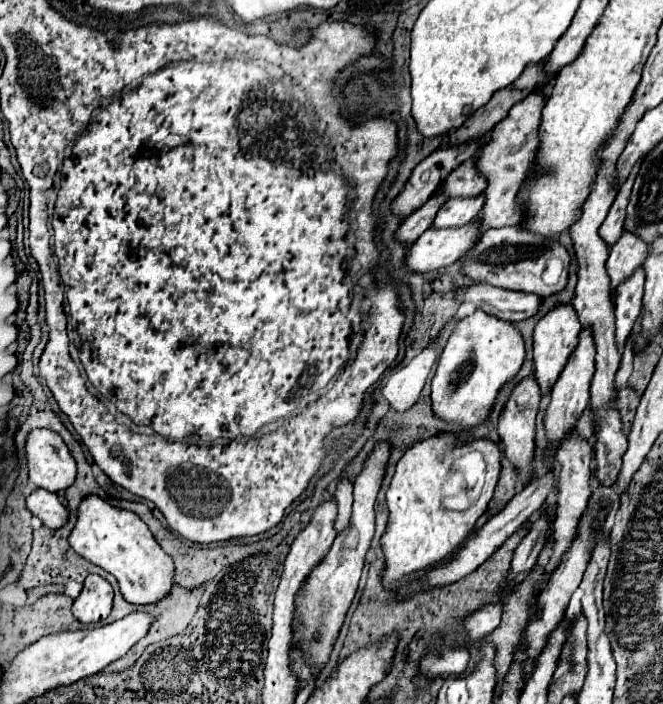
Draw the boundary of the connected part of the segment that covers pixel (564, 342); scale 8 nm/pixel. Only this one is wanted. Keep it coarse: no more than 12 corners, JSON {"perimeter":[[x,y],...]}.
{"perimeter":[[570,303],[534,327],[534,365],[542,393],[564,369],[580,323]]}

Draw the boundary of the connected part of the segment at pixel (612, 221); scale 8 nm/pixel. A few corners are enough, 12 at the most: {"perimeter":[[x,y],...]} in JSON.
{"perimeter":[[638,165],[620,187],[598,233],[608,247],[624,233],[626,205]]}

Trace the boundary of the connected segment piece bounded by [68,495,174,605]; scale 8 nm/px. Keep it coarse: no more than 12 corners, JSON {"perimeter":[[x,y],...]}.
{"perimeter":[[98,495],[80,501],[68,541],[118,579],[130,603],[156,603],[172,557],[146,523]]}

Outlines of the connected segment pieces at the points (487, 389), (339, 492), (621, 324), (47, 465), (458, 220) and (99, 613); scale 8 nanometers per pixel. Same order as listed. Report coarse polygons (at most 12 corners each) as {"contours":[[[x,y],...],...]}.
{"contours":[[[484,311],[450,335],[432,379],[440,419],[468,431],[524,361]],[[342,477],[336,485],[336,531],[350,521],[352,483]],[[644,271],[618,287],[616,347],[622,349],[642,311]],[[56,431],[26,439],[28,475],[64,491],[76,463]],[[482,195],[448,199],[432,229],[458,229],[474,221]],[[88,575],[72,605],[82,623],[98,623],[110,615],[112,585]]]}

